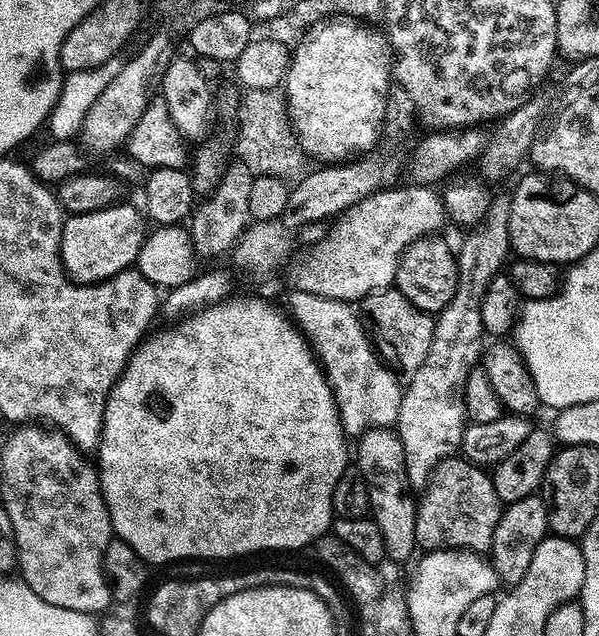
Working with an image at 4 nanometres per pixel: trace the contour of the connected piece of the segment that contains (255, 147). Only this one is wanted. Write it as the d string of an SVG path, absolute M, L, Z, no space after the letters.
M284 82L268 90L249 90L245 95L238 108L238 122L242 126L242 140L246 143L245 163L254 164L253 171L257 175L278 176L287 182L297 182L321 168L347 163L348 156L320 157L309 152L297 123L293 121L292 101Z

